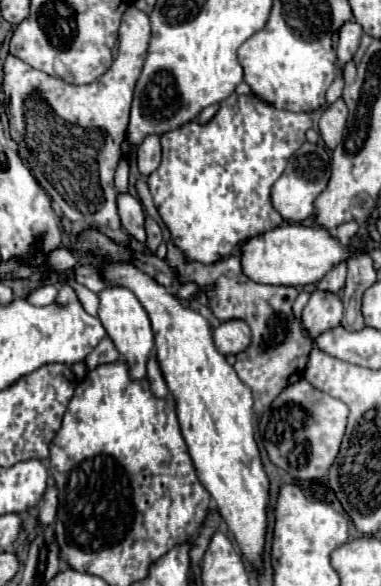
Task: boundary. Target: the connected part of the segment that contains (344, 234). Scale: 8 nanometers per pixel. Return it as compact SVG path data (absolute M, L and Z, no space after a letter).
M343 222L343 224L339 224L335 230L333 230L333 234L341 240L341 242L345 242L345 244L349 244L351 242L351 238L357 234L357 230L359 230L359 222Z

